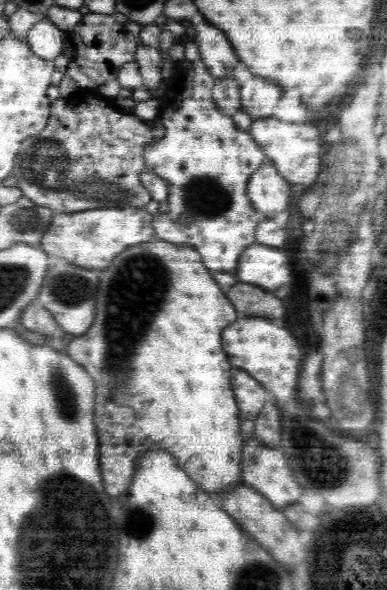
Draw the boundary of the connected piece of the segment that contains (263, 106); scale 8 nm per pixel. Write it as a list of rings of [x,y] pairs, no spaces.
[[[238,62],[234,68],[235,80],[240,84],[241,110],[252,119],[272,117],[280,96],[282,86],[266,78],[253,75],[250,68]]]

